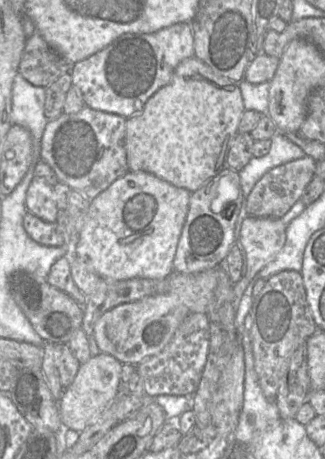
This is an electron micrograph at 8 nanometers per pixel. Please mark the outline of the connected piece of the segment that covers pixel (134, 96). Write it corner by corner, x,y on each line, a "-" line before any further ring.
190,22
176,23
148,34
125,33
101,51
74,63
71,68
72,84
80,90
85,106
130,118
143,109
156,91
170,82
179,63
192,56
194,39

